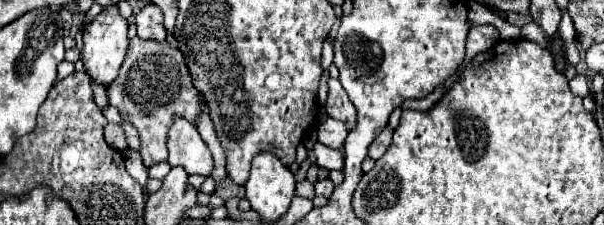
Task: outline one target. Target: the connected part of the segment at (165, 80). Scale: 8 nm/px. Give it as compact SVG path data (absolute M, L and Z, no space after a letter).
M137 36L131 38L123 68L113 86L107 88L107 96L111 106L117 106L121 116L139 130L141 158L145 166L153 166L165 160L165 138L175 116L189 118L191 122L195 122L197 118L199 92L191 82L181 50L171 46L169 42L141 40Z

